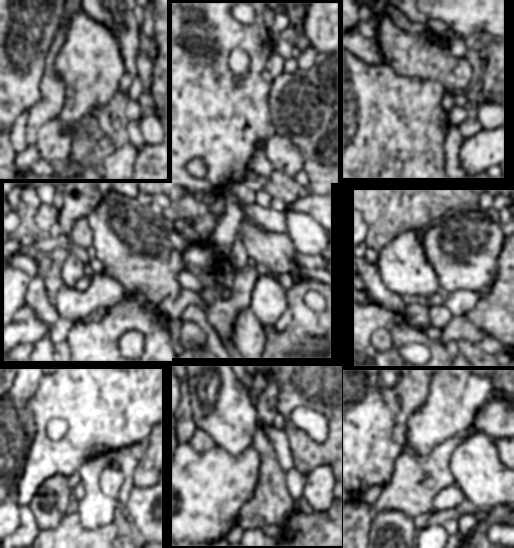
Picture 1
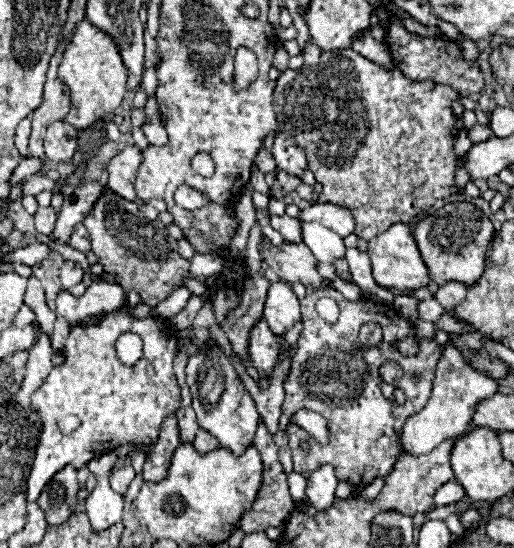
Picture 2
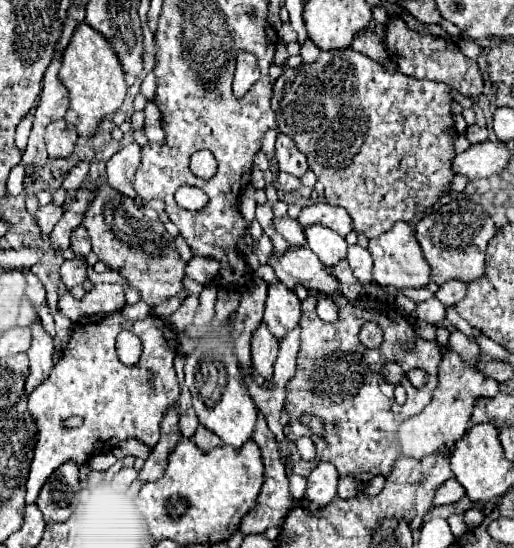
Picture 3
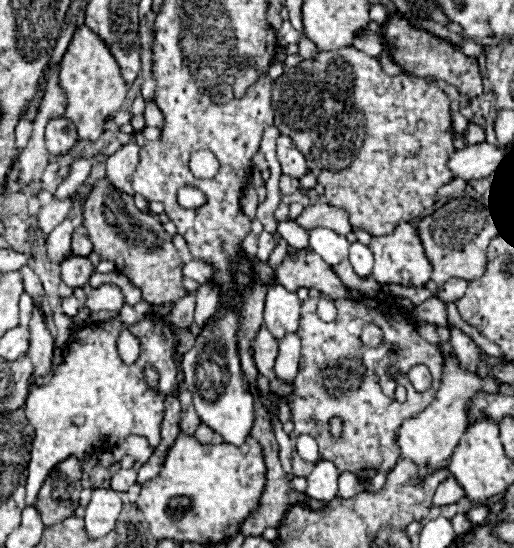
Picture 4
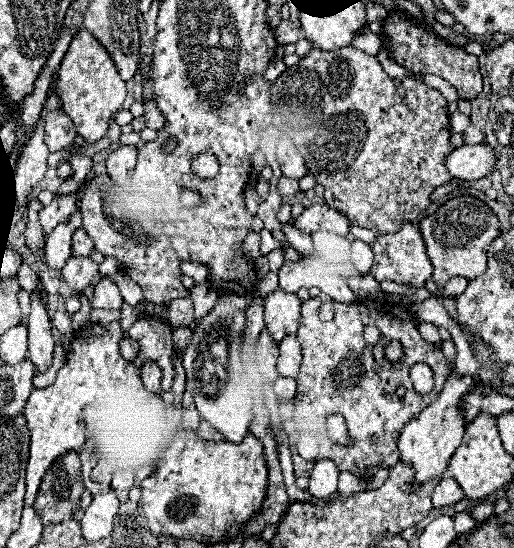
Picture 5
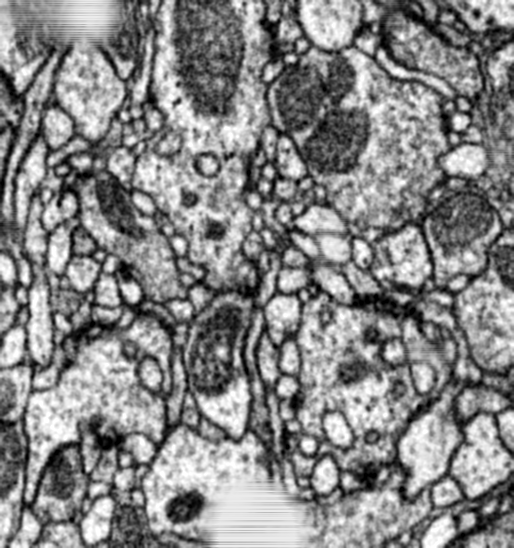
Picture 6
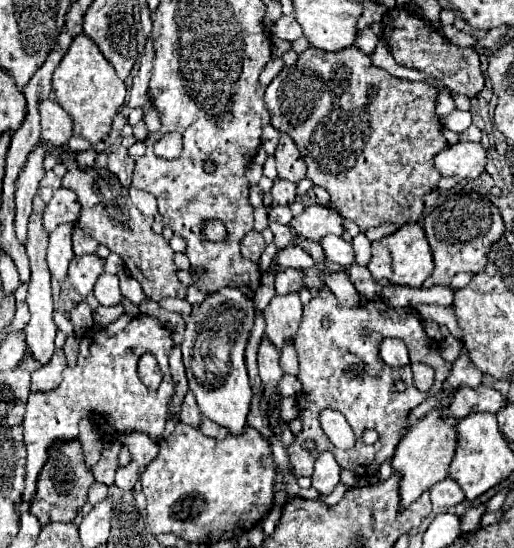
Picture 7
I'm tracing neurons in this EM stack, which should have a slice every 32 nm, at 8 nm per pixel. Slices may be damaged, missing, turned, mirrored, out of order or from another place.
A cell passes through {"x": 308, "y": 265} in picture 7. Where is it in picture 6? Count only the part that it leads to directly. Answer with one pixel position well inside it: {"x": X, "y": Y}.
{"x": 292, "y": 257}

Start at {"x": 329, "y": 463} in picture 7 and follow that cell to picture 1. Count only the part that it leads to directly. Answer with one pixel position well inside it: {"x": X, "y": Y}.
{"x": 319, "y": 492}

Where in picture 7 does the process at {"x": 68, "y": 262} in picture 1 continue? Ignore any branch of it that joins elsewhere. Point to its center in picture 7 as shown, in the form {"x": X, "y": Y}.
{"x": 85, "y": 270}

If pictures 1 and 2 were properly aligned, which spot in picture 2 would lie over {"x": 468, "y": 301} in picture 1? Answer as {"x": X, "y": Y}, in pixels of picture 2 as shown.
{"x": 457, "y": 294}

